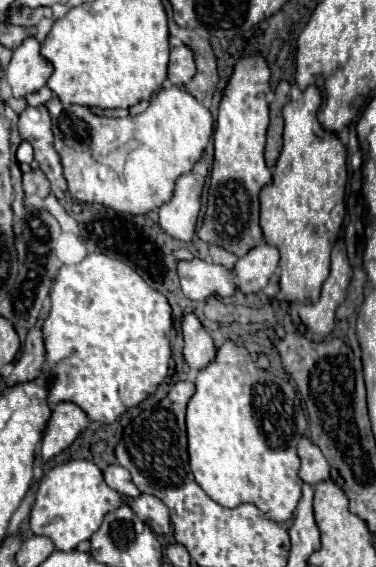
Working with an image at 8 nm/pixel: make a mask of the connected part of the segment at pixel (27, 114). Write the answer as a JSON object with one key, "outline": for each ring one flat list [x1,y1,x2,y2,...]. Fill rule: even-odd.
{"outline":[[27,106,19,114,19,134,27,140,35,150,35,160,39,168,51,182,51,192,63,200,67,182,63,178,63,166,59,154,53,148,53,132,51,132,51,118,45,106]]}

